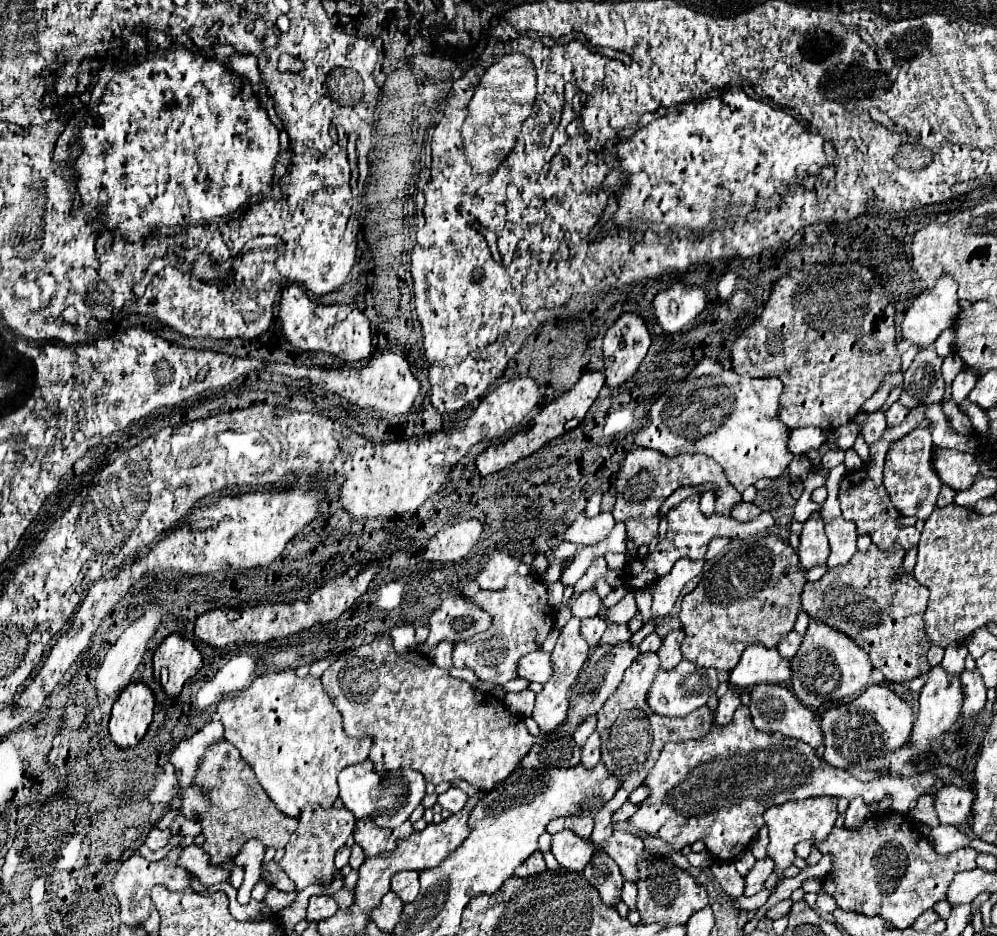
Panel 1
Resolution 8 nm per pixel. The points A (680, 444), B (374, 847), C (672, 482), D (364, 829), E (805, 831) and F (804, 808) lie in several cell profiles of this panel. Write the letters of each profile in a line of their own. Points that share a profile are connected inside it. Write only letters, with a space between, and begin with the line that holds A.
A
B D
C
E F

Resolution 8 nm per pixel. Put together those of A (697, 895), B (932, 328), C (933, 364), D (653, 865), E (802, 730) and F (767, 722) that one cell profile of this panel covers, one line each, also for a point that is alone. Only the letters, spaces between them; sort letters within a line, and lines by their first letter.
A D
B
C
E F

